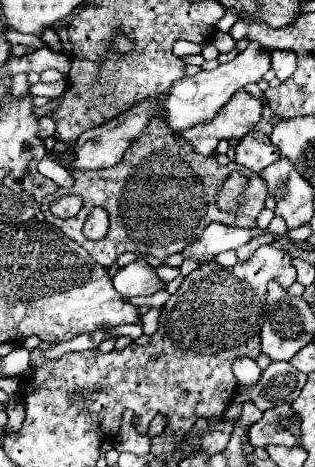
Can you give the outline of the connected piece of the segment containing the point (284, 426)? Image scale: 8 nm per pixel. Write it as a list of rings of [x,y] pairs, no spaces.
[[[280,404],[262,414],[262,418],[250,426],[248,438],[252,446],[296,446],[298,442],[298,420],[290,404]]]

